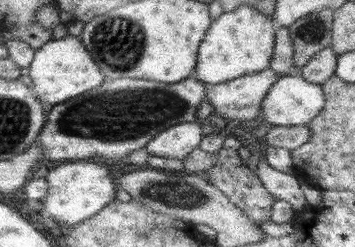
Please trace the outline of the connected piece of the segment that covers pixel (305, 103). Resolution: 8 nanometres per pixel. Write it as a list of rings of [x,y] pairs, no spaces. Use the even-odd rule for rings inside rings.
[[[297,73],[282,75],[273,85],[263,100],[263,113],[260,121],[272,123],[273,126],[298,126],[310,122],[322,110],[326,98],[321,85],[304,80]]]

